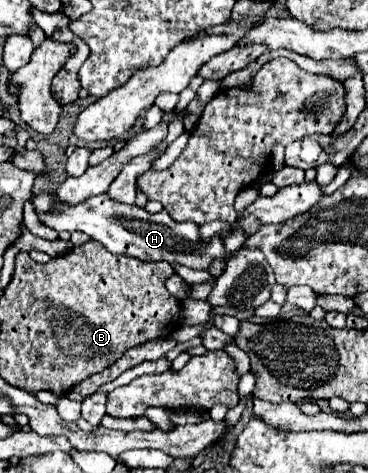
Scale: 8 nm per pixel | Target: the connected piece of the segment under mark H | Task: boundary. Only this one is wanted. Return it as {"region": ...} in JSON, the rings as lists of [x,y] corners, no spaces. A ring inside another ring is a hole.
{"region":[[[39,194],[33,204],[35,210],[39,214],[39,220],[57,230],[57,232],[85,232],[89,234],[93,240],[101,242],[111,254],[125,254],[143,262],[159,262],[165,260],[171,266],[175,264],[183,264],[187,268],[193,270],[205,270],[211,268],[211,264],[215,260],[227,262],[229,254],[225,252],[225,242],[221,236],[213,236],[209,240],[209,244],[203,246],[203,238],[199,232],[199,226],[193,222],[175,222],[169,212],[161,210],[157,214],[147,212],[145,208],[139,206],[127,206],[127,204],[119,204],[107,198],[107,194],[99,194],[93,196],[73,208],[65,208],[65,212],[45,212],[45,208],[49,206],[49,200],[53,200],[51,194]]]}

